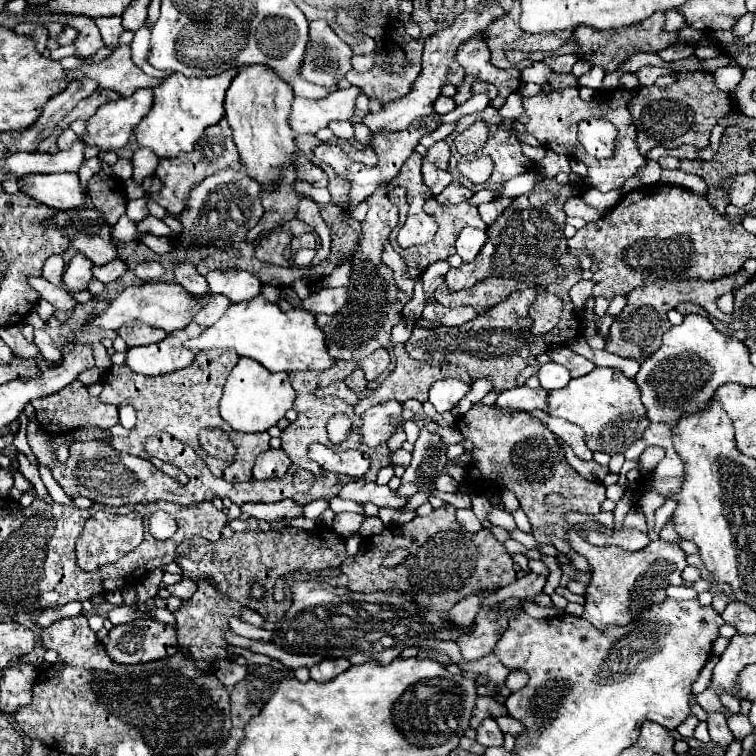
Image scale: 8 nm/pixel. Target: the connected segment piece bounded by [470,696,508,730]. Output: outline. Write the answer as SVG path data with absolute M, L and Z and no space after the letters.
M478 696L478 702L476 702L476 708L474 708L470 726L476 730L482 724L482 720L486 720L486 718L498 718L498 716L508 716L506 706L500 704L492 696Z

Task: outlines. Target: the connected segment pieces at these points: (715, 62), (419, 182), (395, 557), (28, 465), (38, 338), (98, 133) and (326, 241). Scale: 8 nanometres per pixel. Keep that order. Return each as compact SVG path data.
M720 54L718 58L705 59L702 61L702 66L706 72L713 73L717 68L726 66L726 64L732 64L734 58L726 56L726 54Z
M412 152L412 156L404 162L398 178L392 180L390 190L396 188L396 186L402 186L402 188L408 190L408 194L410 194L412 198L422 198L422 200L432 198L434 194L430 192L430 188L428 188L428 186L424 184L424 180L422 180L420 162L422 162L422 156L420 156L418 152Z
M398 548L398 550L394 550L394 552L390 552L390 556L388 558L384 558L384 566L386 568L396 568L396 566L400 566L400 564L404 564L406 562L406 558L408 558L408 550L404 550L404 548Z
M21 452L17 453L17 459L19 462L19 471L33 485L37 492L37 498L44 498L48 492L46 492L46 487L41 480L38 468L33 465Z
M34 330L34 344L38 346L40 354L50 360L50 362L56 362L60 364L62 362L62 354L60 354L60 348L56 346L56 342L52 340L52 336L44 330Z
M136 90L128 98L104 104L86 124L86 134L80 136L86 146L96 146L102 152L120 150L128 144L132 130L148 114L154 96L152 90Z
M302 198L300 200L300 208L296 218L300 218L302 222L306 222L308 226L312 226L318 236L320 236L320 246L330 246L330 234L328 234L328 226L322 222L320 214L318 214L318 204L310 198Z

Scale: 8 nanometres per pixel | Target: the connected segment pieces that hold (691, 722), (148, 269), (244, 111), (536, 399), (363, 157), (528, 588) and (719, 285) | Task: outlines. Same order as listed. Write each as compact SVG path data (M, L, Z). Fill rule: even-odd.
M690 716L686 722L682 722L676 730L684 736L684 740L688 740L688 738L692 738L692 734L694 734L694 728L698 726L698 718L696 716Z
M142 262L134 268L134 274L142 280L142 282L152 282L152 280L160 280L164 274L162 264L158 262Z
M266 66L242 68L226 92L226 120L232 128L232 136L246 172L260 184L262 192L278 184L282 178L282 168L294 164L292 156L296 152L296 144L294 132L288 126L292 98L292 88Z
M516 386L512 390L504 390L498 398L498 408L510 410L548 410L548 394L544 388L528 388Z
M332 138L330 142L336 144L336 146L340 146L340 148L350 156L350 160L354 160L354 162L360 162L360 164L364 164L364 166L376 166L376 164L378 164L376 152L374 152L370 146L360 144L356 138L350 138L350 140Z
M530 572L530 574L526 574L524 578L518 578L516 582L512 582L512 584L508 584L508 586L500 588L498 592L486 596L482 606L490 606L490 604L494 606L496 602L502 602L502 600L506 600L506 598L526 598L526 600L530 600L530 598L534 598L536 594L542 592L546 580L548 580L548 574L544 576L544 574L534 574L534 572Z
M738 270L732 276L722 276L716 278L712 282L702 282L702 280L676 280L676 282L666 282L664 286L658 284L646 284L640 288L634 288L628 294L628 304L626 308L620 312L618 320L612 324L610 334L608 334L608 342L606 342L606 350L612 354L618 354L622 358L630 358L636 362L644 362L652 352L658 350L662 334L670 328L670 320L666 318L668 310L676 308L680 302L694 302L704 306L708 312L712 312L716 318L722 320L722 314L716 308L716 298L732 292L740 286L744 286L746 282L750 282L752 276L746 270Z

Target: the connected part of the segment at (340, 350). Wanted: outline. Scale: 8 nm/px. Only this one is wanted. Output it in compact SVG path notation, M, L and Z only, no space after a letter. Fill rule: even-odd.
M364 264L360 268L354 268L350 274L350 286L348 286L348 302L344 310L340 310L334 316L322 316L318 314L318 326L326 334L326 346L330 356L338 360L358 360L370 356L378 348L386 348L391 355L389 367L380 376L372 381L367 382L367 388L377 388L382 380L394 370L396 360L392 349L394 344L390 342L390 332L392 328L400 322L402 318L402 308L412 300L412 296L404 294L402 290L396 288L392 270L386 264Z

